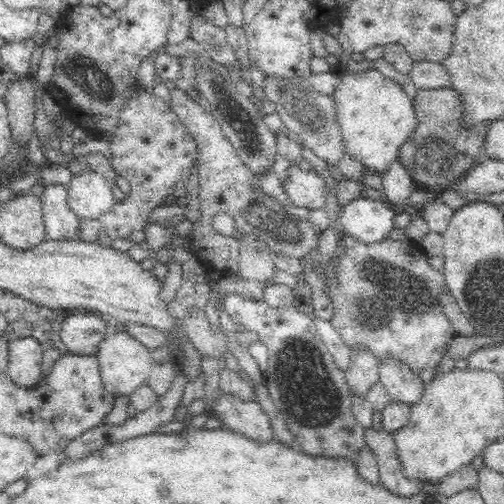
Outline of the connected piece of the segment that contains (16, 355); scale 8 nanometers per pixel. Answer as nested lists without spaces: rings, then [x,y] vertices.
[[[15,337],[10,341],[6,371],[18,386],[30,389],[42,380],[43,350],[44,347],[30,337]]]

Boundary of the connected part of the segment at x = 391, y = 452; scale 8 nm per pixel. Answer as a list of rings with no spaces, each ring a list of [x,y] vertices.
[[[363,428],[362,441],[372,450],[379,467],[379,480],[397,494],[416,494],[420,492],[422,482],[406,475],[397,439],[383,429]]]

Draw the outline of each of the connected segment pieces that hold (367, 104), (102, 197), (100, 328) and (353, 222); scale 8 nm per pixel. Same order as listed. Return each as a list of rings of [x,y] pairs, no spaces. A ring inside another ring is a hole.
[[[369,68],[359,69],[357,73],[344,71],[332,96],[337,101],[337,115],[347,152],[360,159],[368,172],[381,174],[419,124],[412,98],[396,80]]]
[[[90,170],[75,174],[68,185],[68,204],[82,218],[100,218],[119,197],[114,184]]]
[[[77,313],[65,318],[59,335],[67,352],[78,356],[95,356],[109,330],[97,313]]]
[[[354,199],[340,209],[338,216],[338,225],[347,235],[365,244],[382,243],[396,226],[396,210],[376,200]]]

